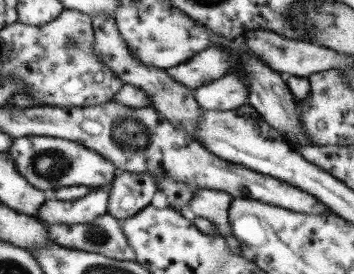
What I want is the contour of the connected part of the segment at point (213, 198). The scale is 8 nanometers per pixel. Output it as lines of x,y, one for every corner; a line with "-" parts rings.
199,189
191,197
188,207
195,217
208,219
213,225
217,225
215,229
219,231
219,236
223,238
231,235
231,227
227,220
228,206
231,200
232,197
229,194
215,190

